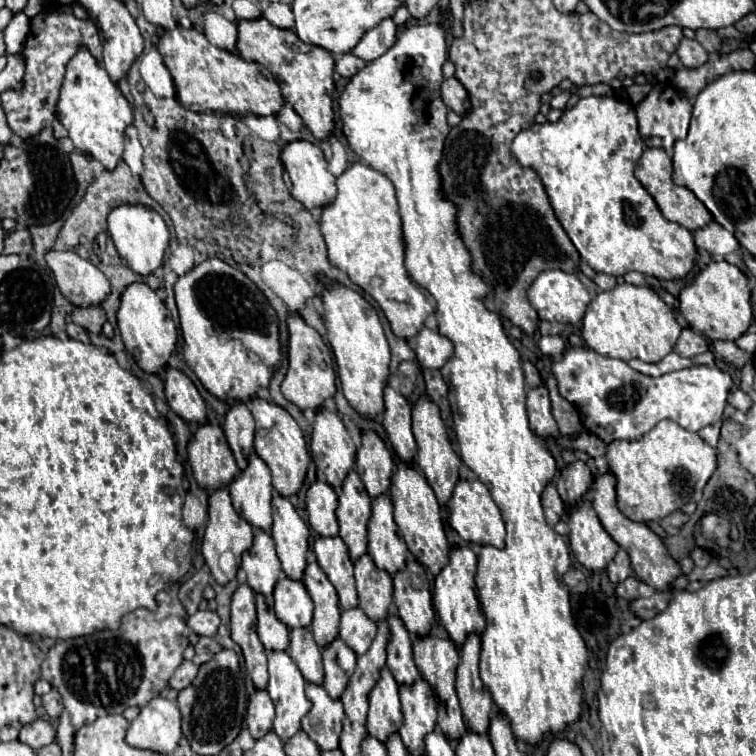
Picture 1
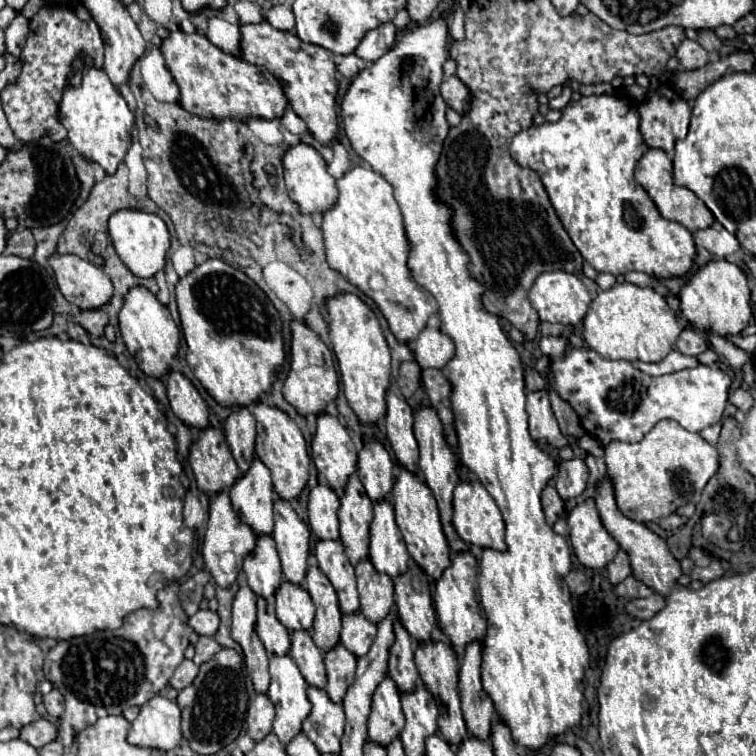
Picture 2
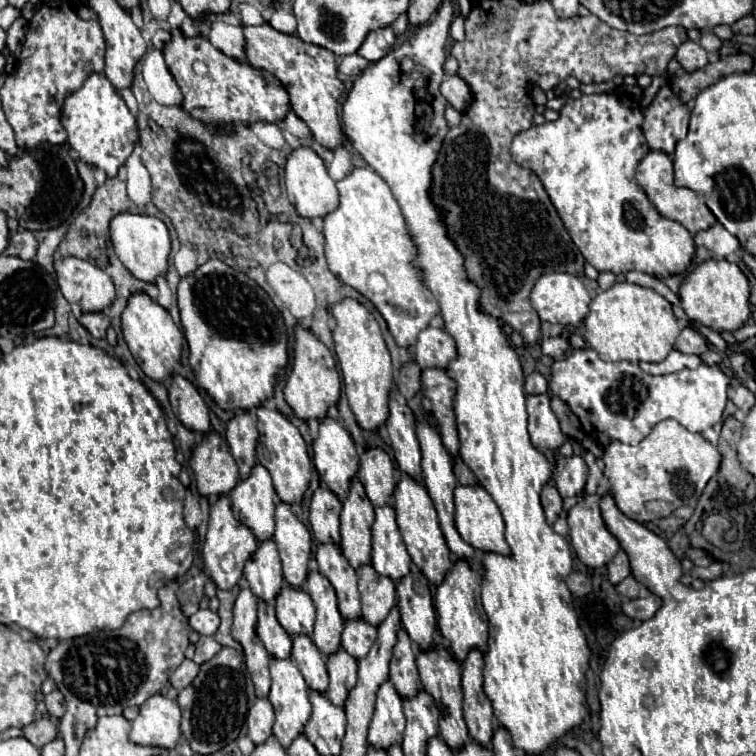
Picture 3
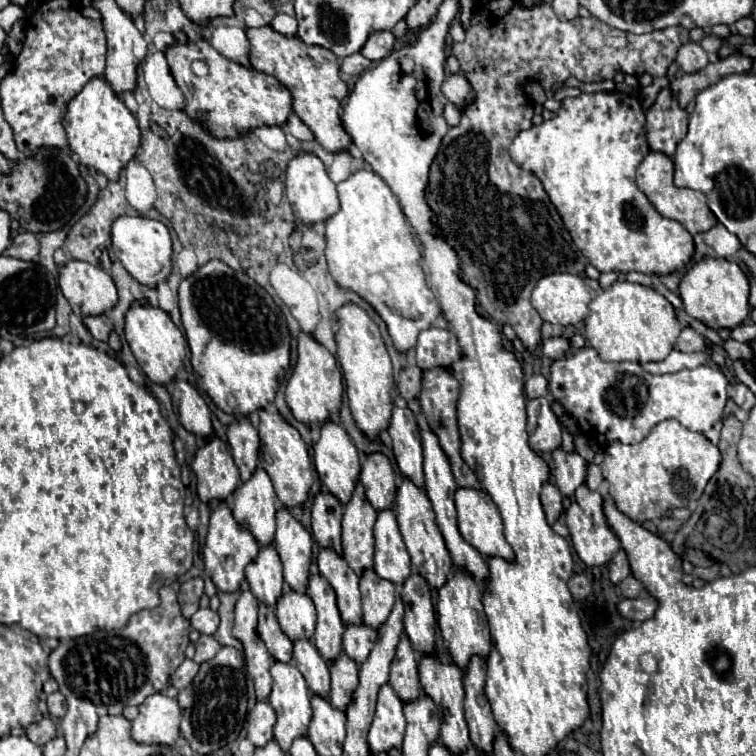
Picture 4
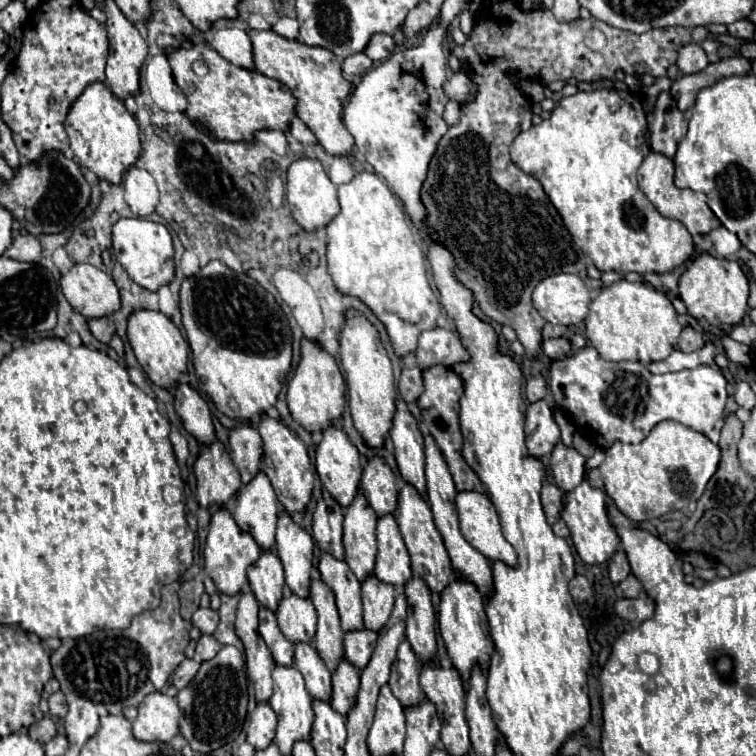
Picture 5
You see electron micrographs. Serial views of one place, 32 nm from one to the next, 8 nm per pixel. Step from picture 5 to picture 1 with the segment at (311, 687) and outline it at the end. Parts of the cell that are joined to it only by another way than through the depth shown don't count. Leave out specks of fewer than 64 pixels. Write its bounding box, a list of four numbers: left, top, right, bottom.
[286,628,322,684]

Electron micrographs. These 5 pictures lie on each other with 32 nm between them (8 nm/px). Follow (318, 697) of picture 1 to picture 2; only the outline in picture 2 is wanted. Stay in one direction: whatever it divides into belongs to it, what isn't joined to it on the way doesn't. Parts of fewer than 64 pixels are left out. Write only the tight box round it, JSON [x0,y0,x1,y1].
[302,686,344,752]

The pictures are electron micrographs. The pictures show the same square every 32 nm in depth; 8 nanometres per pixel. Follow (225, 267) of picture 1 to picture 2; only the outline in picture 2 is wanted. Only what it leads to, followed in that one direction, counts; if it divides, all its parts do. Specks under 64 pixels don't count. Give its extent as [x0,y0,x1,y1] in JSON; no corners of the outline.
[176,258,284,406]

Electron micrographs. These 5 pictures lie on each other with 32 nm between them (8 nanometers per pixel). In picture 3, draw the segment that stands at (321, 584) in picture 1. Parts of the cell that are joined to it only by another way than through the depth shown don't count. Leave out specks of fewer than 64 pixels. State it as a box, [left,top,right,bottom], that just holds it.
[304,570,344,656]

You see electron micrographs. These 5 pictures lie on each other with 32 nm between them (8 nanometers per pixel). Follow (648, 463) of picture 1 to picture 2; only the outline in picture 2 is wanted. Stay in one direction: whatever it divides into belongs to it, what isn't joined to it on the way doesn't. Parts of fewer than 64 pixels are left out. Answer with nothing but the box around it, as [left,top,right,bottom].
[604,420,718,522]

